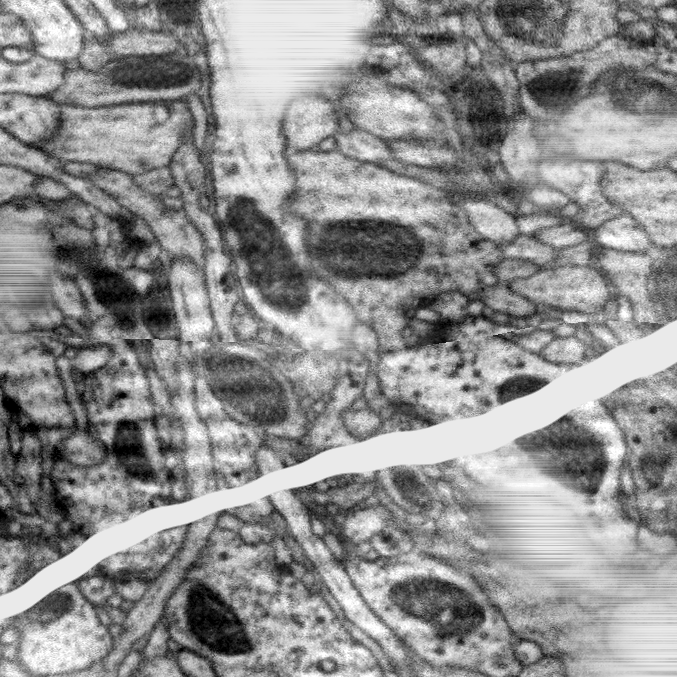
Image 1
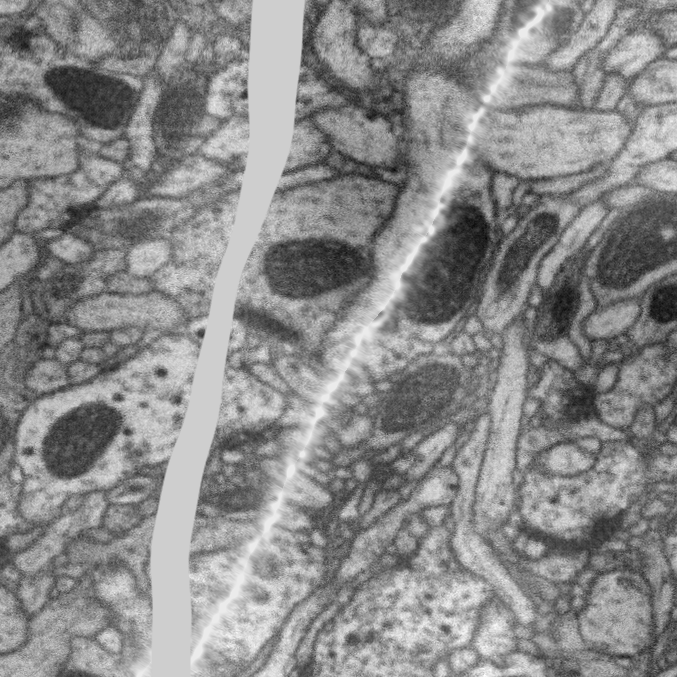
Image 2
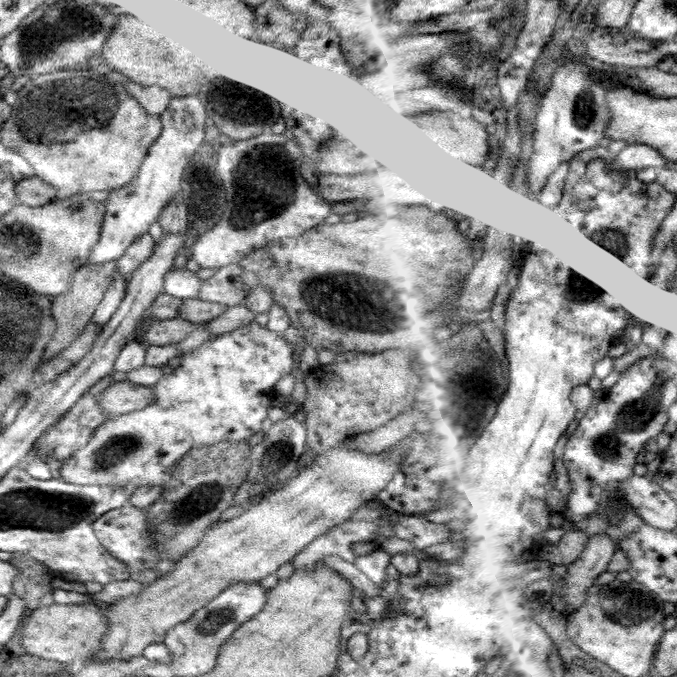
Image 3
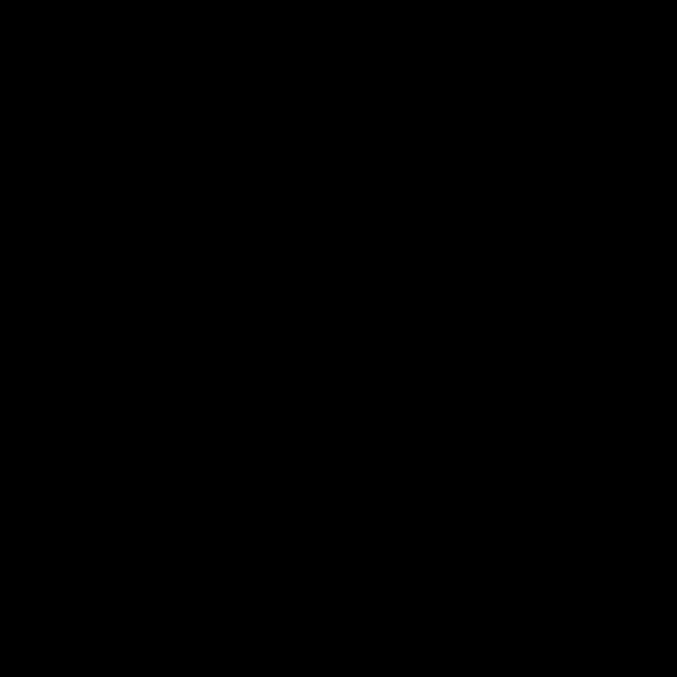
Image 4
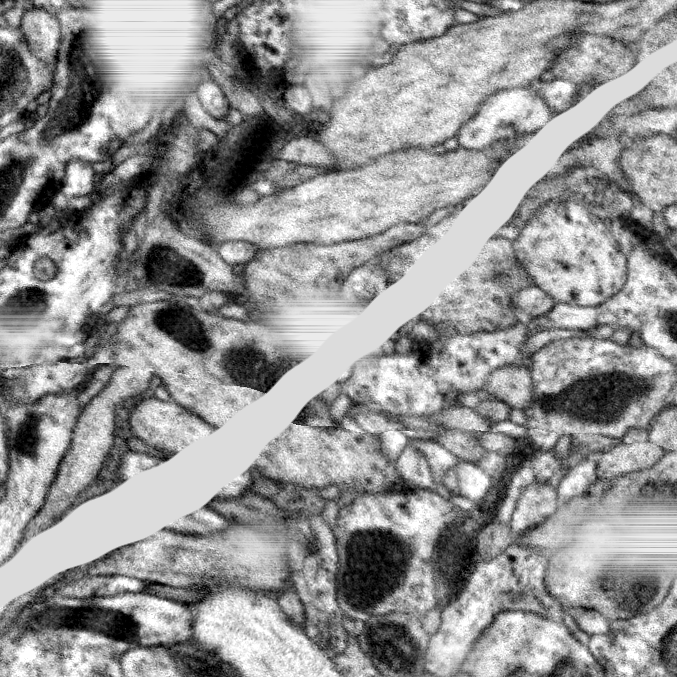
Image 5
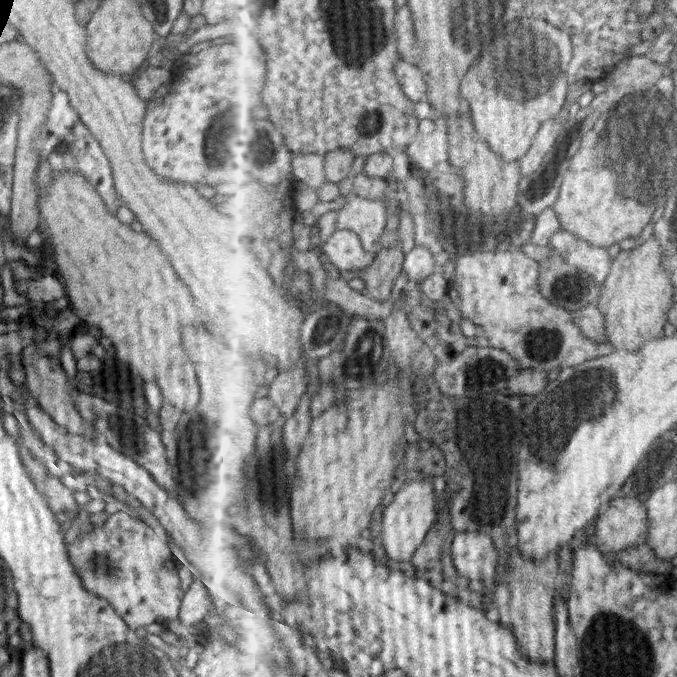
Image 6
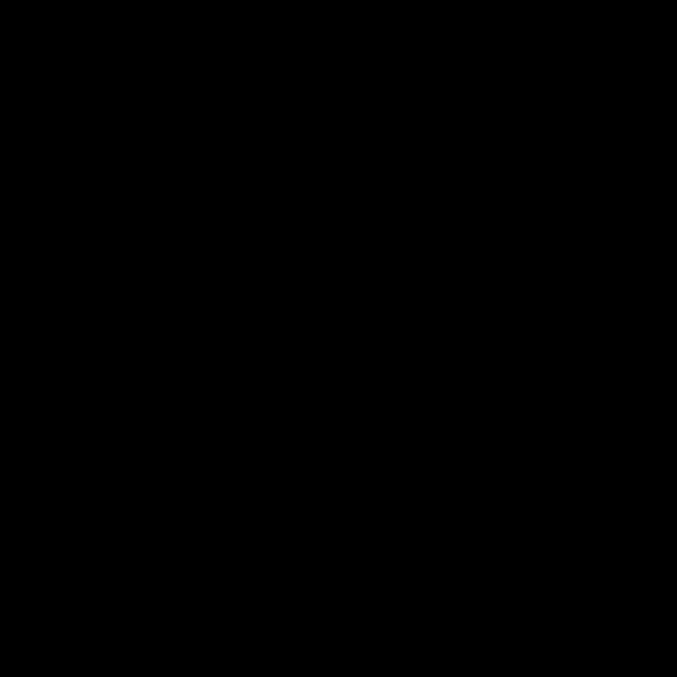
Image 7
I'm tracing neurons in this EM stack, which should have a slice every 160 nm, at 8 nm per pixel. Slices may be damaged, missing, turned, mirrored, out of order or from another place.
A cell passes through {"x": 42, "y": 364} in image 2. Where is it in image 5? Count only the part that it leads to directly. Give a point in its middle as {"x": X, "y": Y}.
{"x": 511, "y": 384}

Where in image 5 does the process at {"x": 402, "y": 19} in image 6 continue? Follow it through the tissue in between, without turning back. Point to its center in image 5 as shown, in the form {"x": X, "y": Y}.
{"x": 633, "y": 452}

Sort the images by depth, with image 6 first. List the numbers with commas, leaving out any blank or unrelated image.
6, 5, 3, 1, 2

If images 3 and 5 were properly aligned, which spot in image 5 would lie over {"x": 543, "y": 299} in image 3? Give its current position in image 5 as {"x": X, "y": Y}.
{"x": 86, "y": 293}

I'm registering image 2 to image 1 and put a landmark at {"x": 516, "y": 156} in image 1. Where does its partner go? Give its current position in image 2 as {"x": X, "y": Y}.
{"x": 147, "y": 170}

